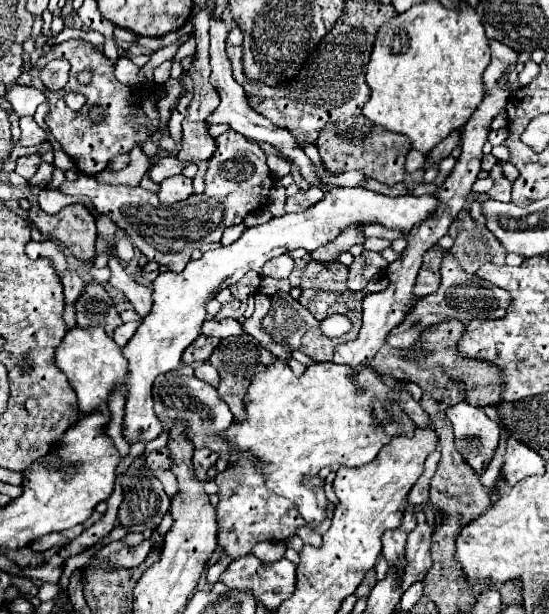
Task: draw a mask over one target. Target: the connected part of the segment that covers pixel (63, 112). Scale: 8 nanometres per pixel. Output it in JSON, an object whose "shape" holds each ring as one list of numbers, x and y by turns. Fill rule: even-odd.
{"shape":[[68,40,64,44,54,46,52,58,66,58,70,62,70,80,68,86,58,90,58,92,50,92,42,83,39,77,41,67,34,66,32,80,30,85,39,85,46,100,50,104,50,110,46,114,46,126,52,132,52,136,56,138,56,142,62,146,62,150,74,160,76,168,86,174,86,176,94,176,98,172,102,172,108,166,108,160,112,160,118,154,126,154,132,150,134,144,144,144,146,140,146,116,140,110,140,100,142,96,150,94,148,88,128,88,124,84,120,84,114,76,114,64,110,64,110,60,92,44,86,44,82,40],[84,68,92,68,94,70,94,80,88,86,82,86,76,80,76,74],[68,92,82,92,86,96,86,104,82,108,82,112,72,112,66,104,64,104,64,96],[100,106,104,110,104,118,100,122,90,120,90,108]]}

